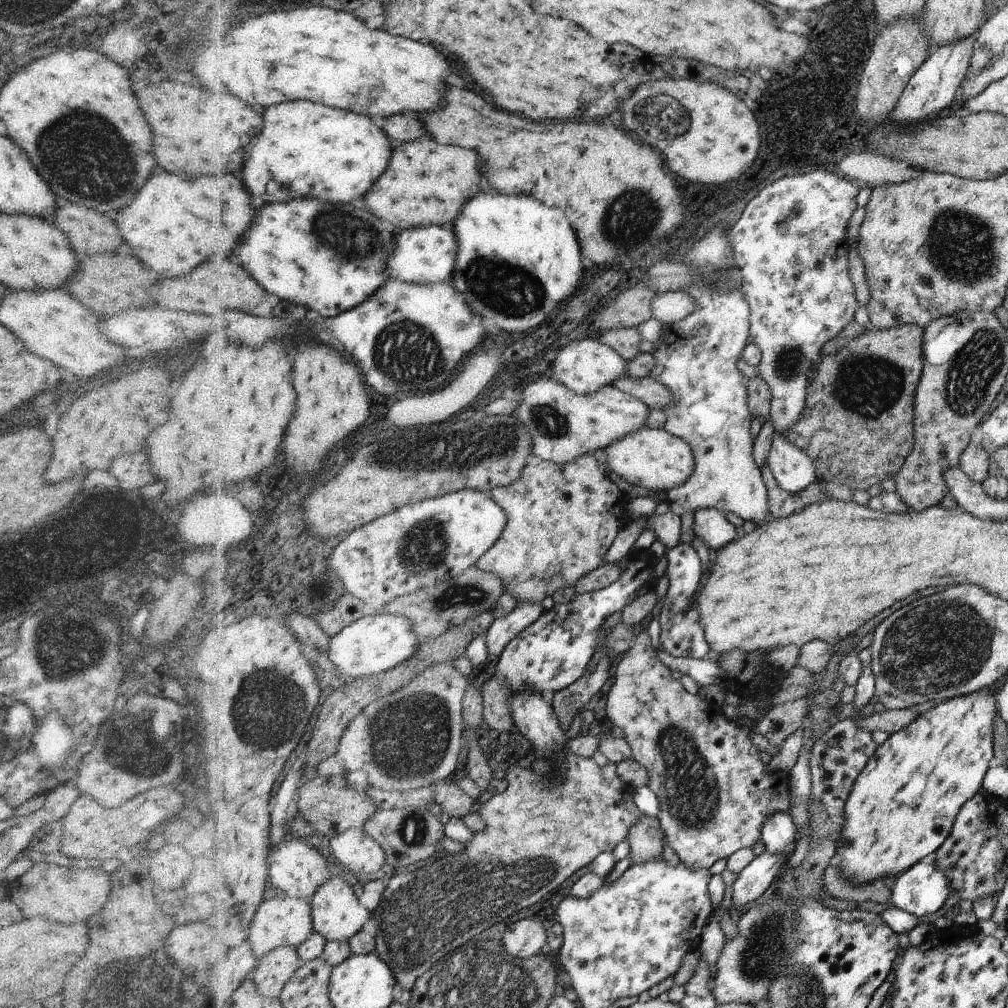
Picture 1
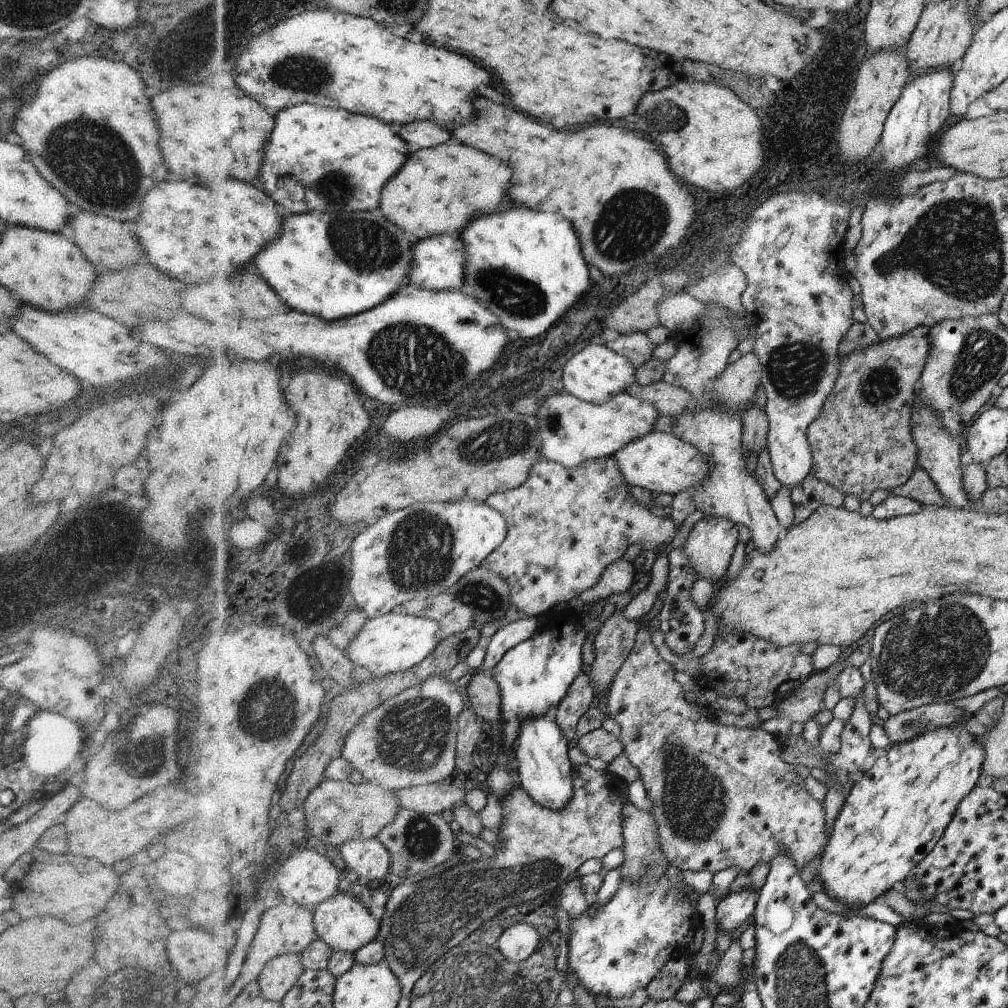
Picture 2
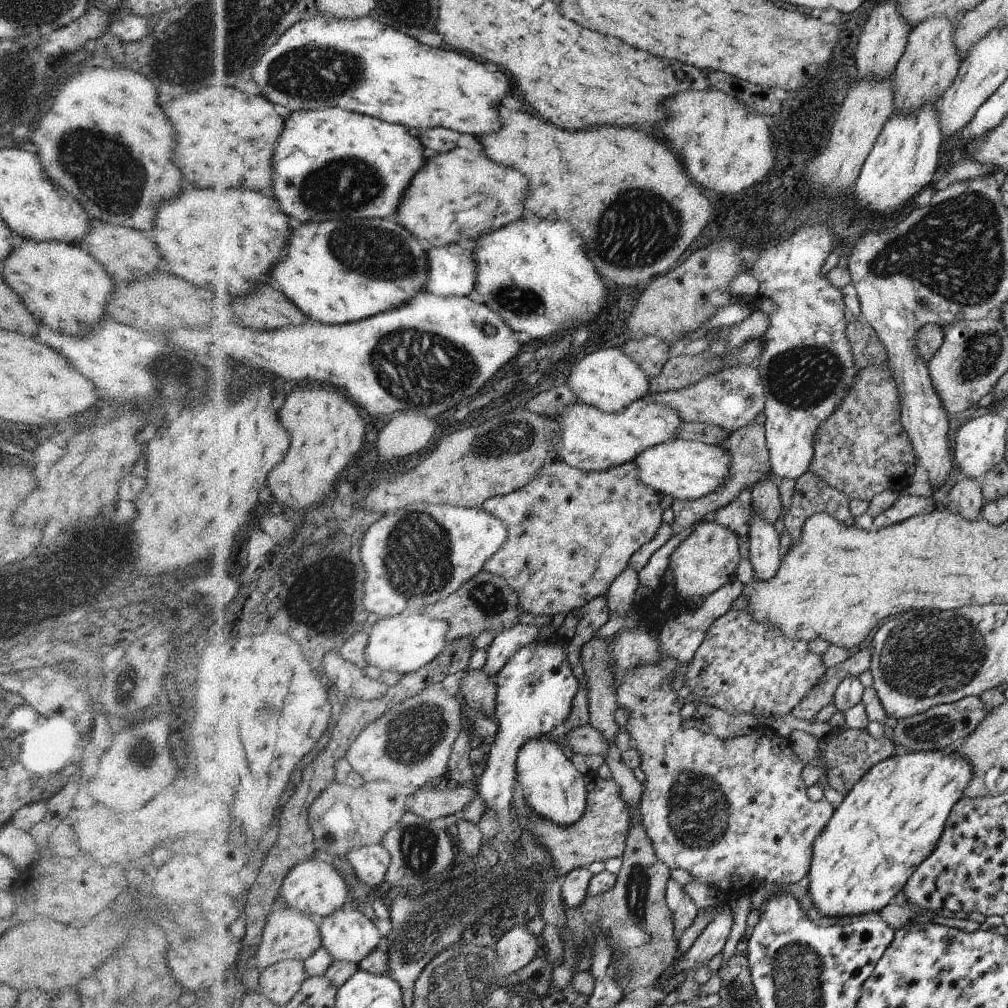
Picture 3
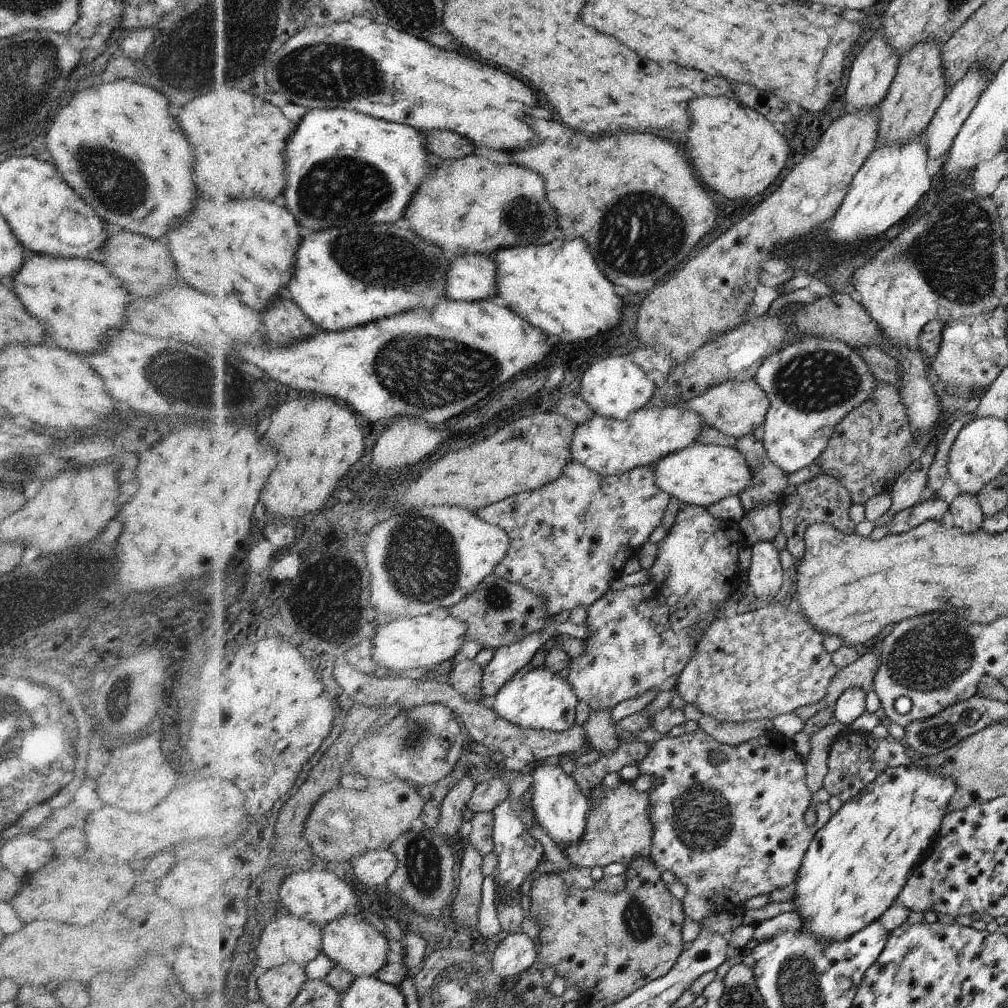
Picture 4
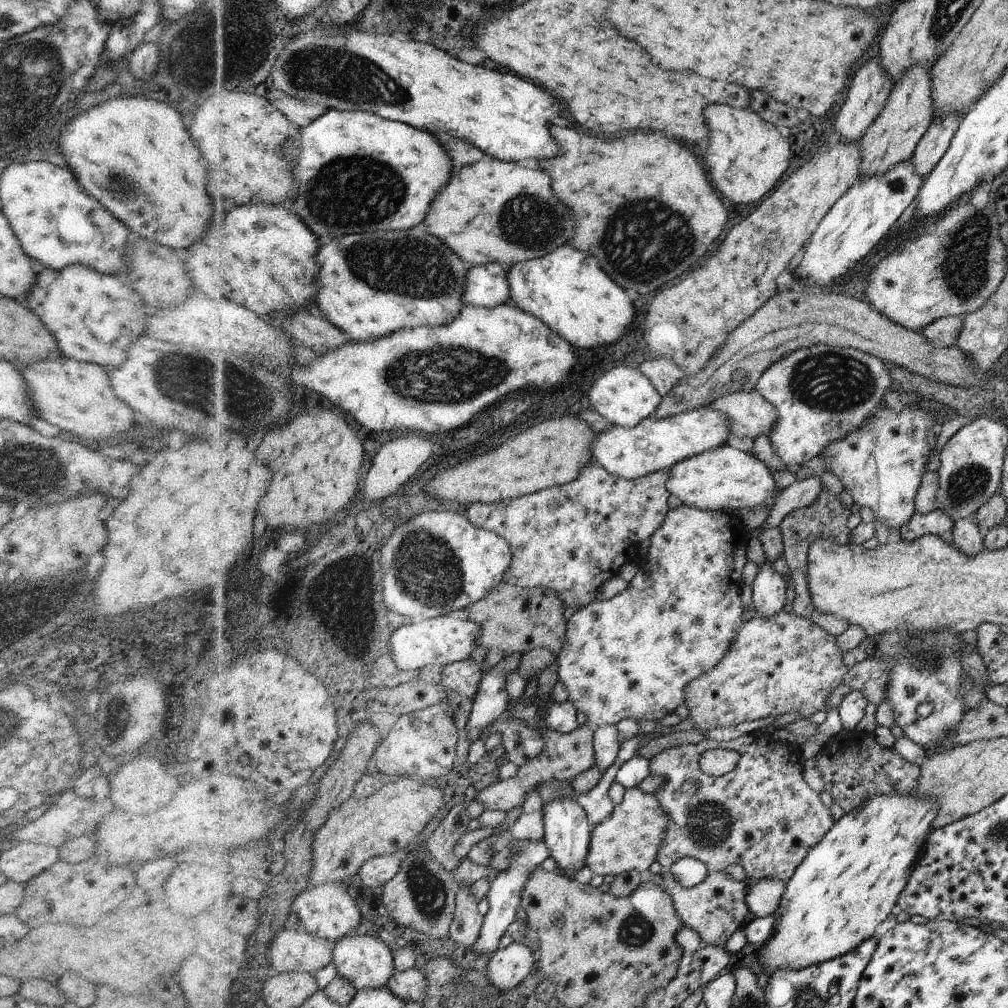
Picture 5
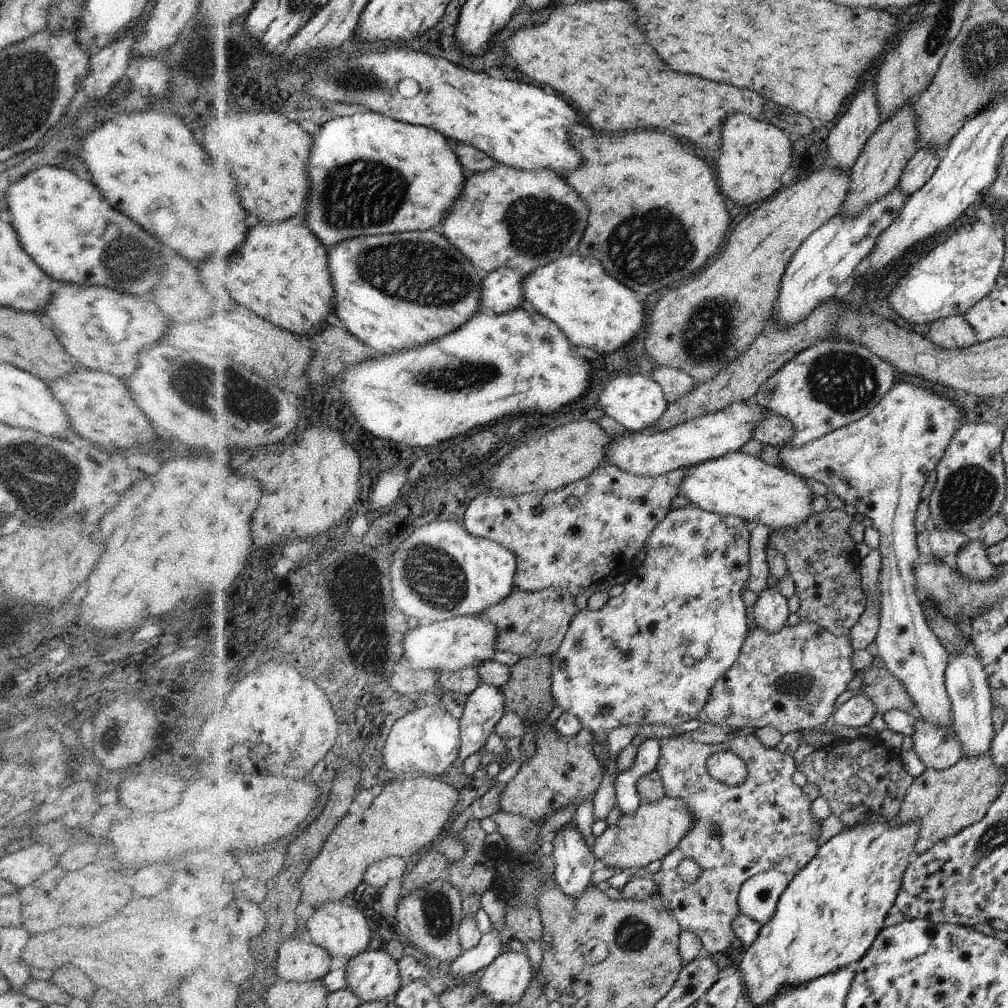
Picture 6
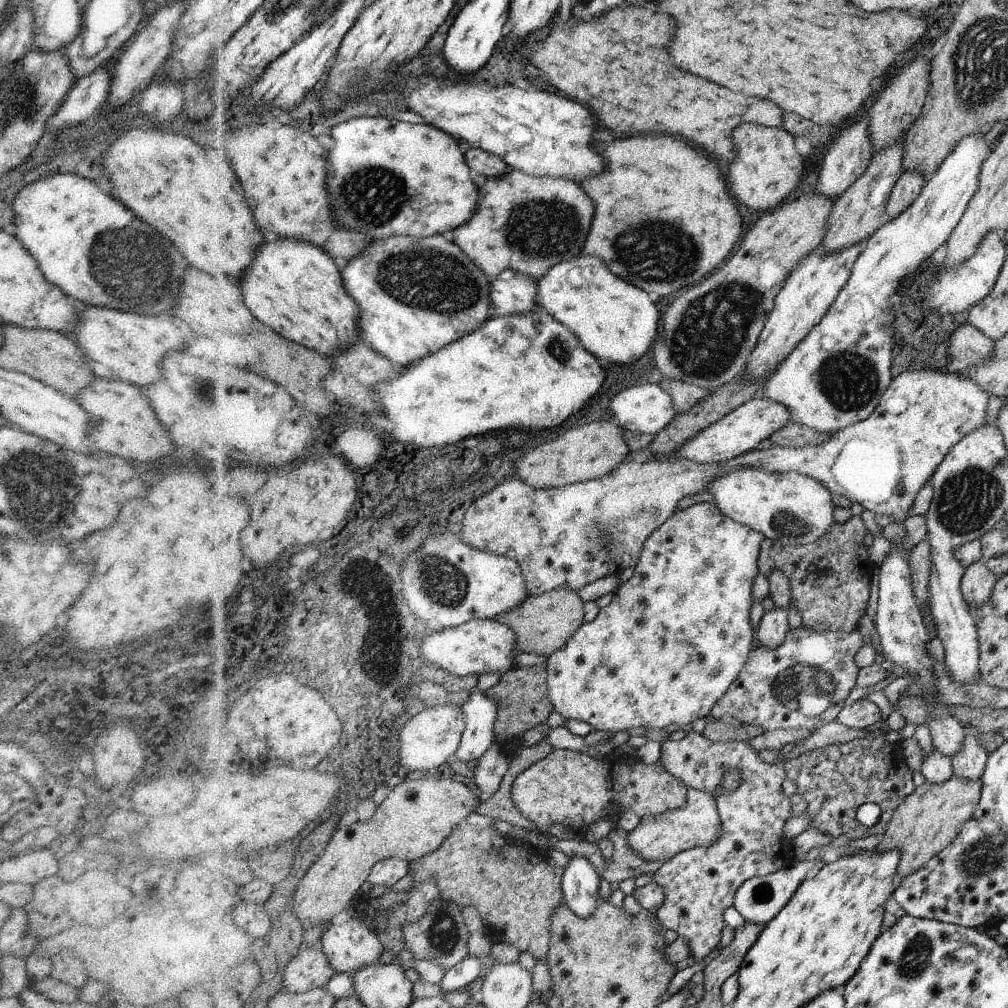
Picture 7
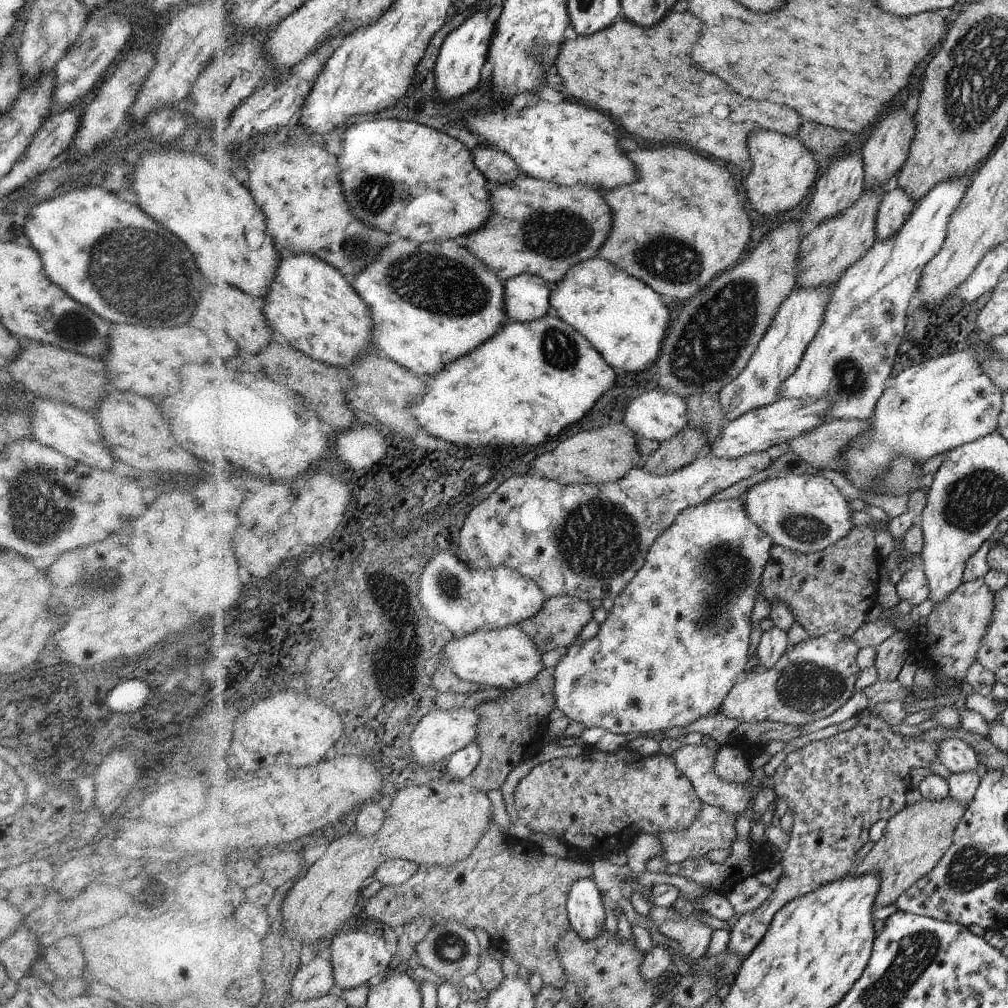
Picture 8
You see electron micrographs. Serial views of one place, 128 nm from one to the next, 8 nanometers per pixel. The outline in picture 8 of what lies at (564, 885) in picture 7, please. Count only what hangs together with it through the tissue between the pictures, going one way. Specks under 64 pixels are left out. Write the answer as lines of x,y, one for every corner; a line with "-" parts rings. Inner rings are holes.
578,878
568,892
567,917
572,930
582,935
582,940
600,936
604,926
604,906
600,892
590,878

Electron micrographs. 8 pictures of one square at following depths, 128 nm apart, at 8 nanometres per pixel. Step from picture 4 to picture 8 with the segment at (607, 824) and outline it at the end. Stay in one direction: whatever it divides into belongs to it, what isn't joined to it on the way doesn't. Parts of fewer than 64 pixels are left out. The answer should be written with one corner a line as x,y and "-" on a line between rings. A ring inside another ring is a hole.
704,804
701,810
701,816
686,830
668,830
657,834
662,842
662,856
670,864
692,860
692,858
702,858
710,850
729,849
737,841
736,823
737,815
730,814
728,810
722,810
709,804

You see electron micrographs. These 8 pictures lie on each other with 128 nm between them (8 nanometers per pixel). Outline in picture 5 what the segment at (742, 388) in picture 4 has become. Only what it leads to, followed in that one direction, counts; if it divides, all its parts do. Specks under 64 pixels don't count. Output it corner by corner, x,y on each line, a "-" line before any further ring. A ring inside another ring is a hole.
755,389
720,396
710,406
730,416
731,432
736,438
756,439
764,434
769,437
778,420
774,405

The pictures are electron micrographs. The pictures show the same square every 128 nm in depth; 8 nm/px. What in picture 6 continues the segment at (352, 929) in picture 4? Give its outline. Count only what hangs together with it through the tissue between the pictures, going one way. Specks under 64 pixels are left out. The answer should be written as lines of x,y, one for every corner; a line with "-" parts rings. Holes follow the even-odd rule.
373,947
361,953
346,967
349,988
365,1003
396,998
403,984
398,960
384,948

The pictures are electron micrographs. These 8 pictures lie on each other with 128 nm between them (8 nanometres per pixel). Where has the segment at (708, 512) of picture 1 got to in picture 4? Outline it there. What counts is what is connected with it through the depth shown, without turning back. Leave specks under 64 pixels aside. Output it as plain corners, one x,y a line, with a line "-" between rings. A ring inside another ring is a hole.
683,505
678,514
676,515
674,524
672,524
670,530
666,532
666,536
660,540
657,544
656,559
650,569
646,570
650,580
647,584
638,584
638,586
628,586
628,588
622,588
622,590
609,590
608,593
598,598
596,602
592,602
587,611
587,618
584,624
590,630
589,636
583,640
586,642
586,652
578,658
571,658
571,662
568,666
570,672
568,674
568,682
570,686
573,686
574,694
577,694
577,700
586,702
591,708
591,712
598,712
598,710
608,710
612,712
616,706
620,705
625,700
631,698
640,698
642,694
648,694
650,690
660,694
660,692
666,692
668,690
675,689
678,681
680,680
681,674
685,670
685,666
693,660
695,653
697,652
697,646
699,640
702,637
705,629
708,629
713,622
716,622
716,614
718,614
718,606
720,602
724,602
730,594
734,594
736,590
740,590
738,586
738,552
744,544
745,534
741,530
739,524
734,520
728,520
720,522
720,520
714,520
708,509
703,506
696,505

